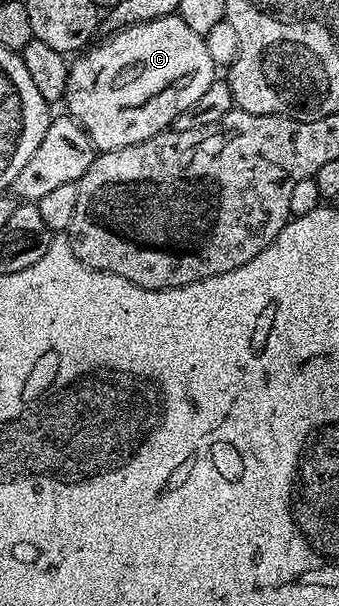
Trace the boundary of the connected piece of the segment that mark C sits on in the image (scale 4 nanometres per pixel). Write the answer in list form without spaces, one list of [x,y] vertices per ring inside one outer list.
[[[181,17],[151,19],[151,23],[128,25],[126,29],[110,32],[108,36],[106,41],[98,40],[72,58],[63,98],[63,105],[69,108],[66,109],[68,116],[85,128],[94,150],[131,147],[151,139],[156,133],[166,132],[174,119],[198,102],[215,80],[215,66],[204,36],[191,31]]]

